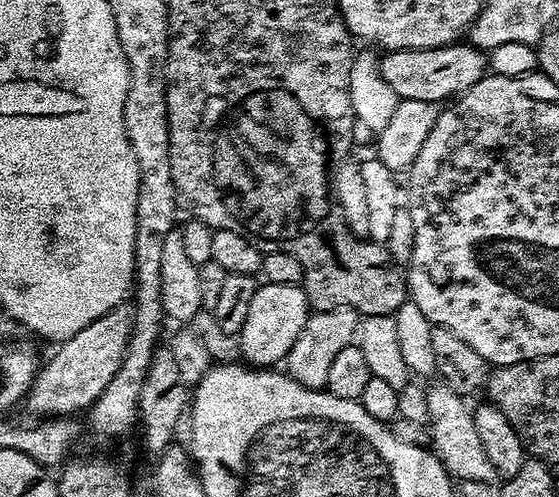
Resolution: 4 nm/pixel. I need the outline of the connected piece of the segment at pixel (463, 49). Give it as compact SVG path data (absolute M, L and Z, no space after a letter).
M463 41L454 43L450 47L387 51L384 56L379 59L379 72L389 85L389 89L393 89L393 93L397 93L400 99L429 101L436 105L468 91L477 80L483 78L489 67L484 52Z

